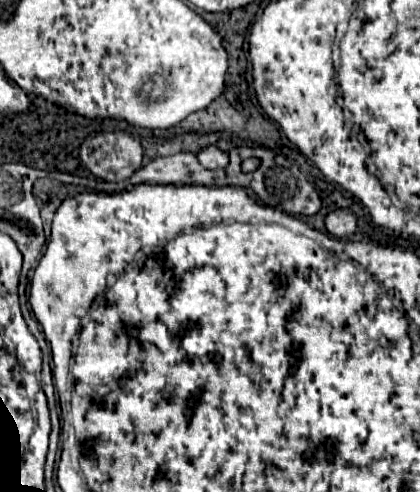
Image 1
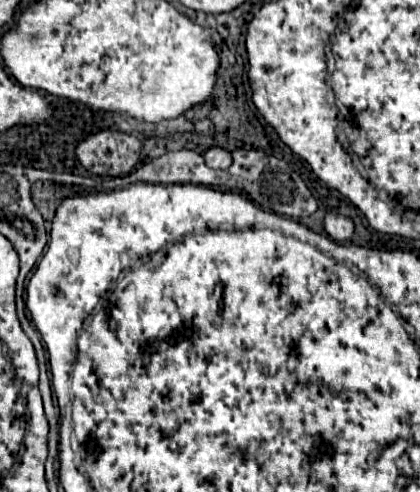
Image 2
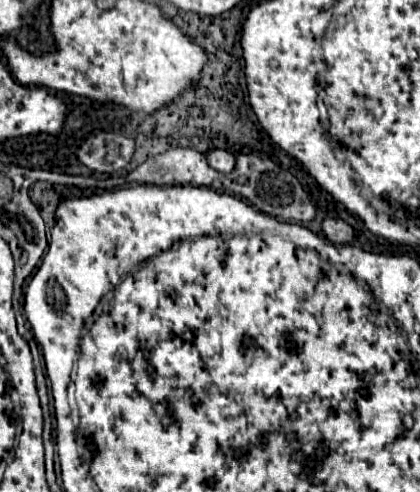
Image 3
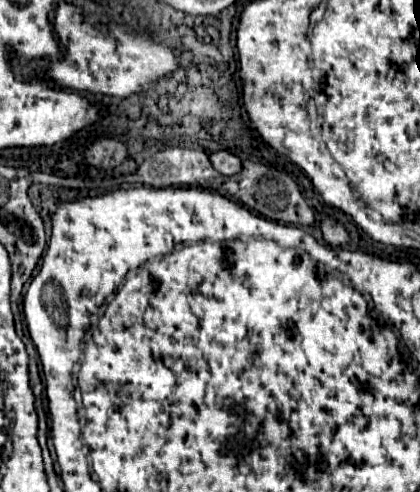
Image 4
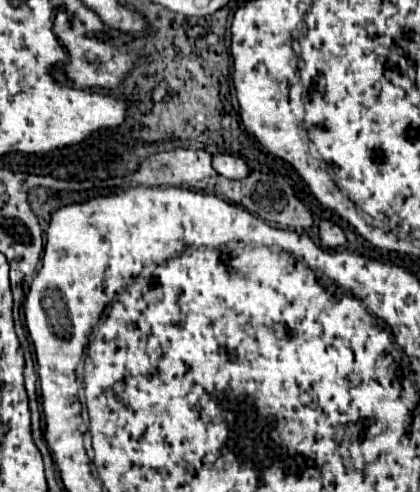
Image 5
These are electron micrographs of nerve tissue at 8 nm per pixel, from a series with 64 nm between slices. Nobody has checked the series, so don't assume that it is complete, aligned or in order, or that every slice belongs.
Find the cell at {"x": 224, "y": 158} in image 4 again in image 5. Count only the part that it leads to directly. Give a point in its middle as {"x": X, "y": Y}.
{"x": 232, "y": 167}

